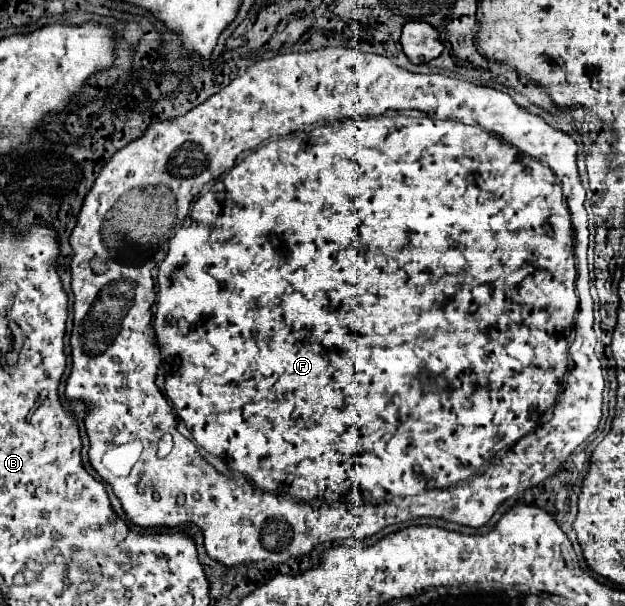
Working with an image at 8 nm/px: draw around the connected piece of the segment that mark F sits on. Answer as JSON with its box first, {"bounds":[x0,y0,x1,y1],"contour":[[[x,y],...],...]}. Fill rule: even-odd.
{"bounds":[65,46,605,566],"contour":[[[337,46],[337,48],[321,48],[321,50],[313,50],[313,52],[293,52],[293,54],[279,54],[279,56],[273,56],[273,58],[269,58],[269,60],[261,60],[261,62],[259,62],[259,64],[253,64],[253,66],[249,66],[249,68],[247,68],[247,72],[245,72],[245,74],[241,74],[241,76],[239,76],[239,78],[235,78],[235,80],[233,80],[233,82],[231,82],[231,84],[229,84],[229,86],[225,86],[225,88],[223,88],[223,90],[221,90],[221,92],[217,92],[217,94],[215,94],[215,96],[211,96],[211,98],[209,98],[209,100],[205,100],[205,102],[203,102],[203,104],[199,104],[199,106],[195,106],[195,108],[193,108],[193,110],[189,110],[189,112],[187,112],[187,114],[185,114],[185,116],[177,116],[177,118],[173,118],[173,120],[167,120],[167,122],[157,122],[157,124],[151,124],[151,126],[149,126],[149,130],[147,130],[147,132],[145,132],[145,134],[143,134],[143,136],[141,136],[141,138],[137,138],[137,140],[135,140],[135,142],[131,142],[131,144],[127,144],[127,146],[125,146],[125,148],[121,148],[121,150],[119,150],[119,152],[117,152],[117,154],[115,154],[115,156],[113,156],[113,158],[111,158],[111,160],[109,160],[109,162],[107,162],[107,164],[105,164],[105,166],[103,166],[103,170],[101,170],[101,172],[99,172],[99,176],[97,176],[97,180],[95,180],[95,184],[93,184],[93,188],[91,188],[91,192],[89,192],[89,194],[87,194],[87,198],[85,198],[85,202],[83,202],[83,208],[81,208],[81,214],[79,214],[79,218],[77,218],[77,226],[75,226],[75,228],[73,228],[73,234],[71,234],[71,238],[69,238],[69,240],[71,240],[71,248],[73,248],[73,260],[71,260],[71,274],[73,274],[73,284],[71,284],[71,288],[73,288],[73,296],[75,296],[75,304],[73,304],[73,310],[75,310],[75,318],[73,318],[73,336],[71,336],[71,354],[73,354],[73,370],[71,370],[71,376],[69,376],[69,380],[67,380],[67,390],[65,390],[65,396],[67,396],[67,398],[69,398],[69,400],[85,400],[85,402],[89,402],[89,406],[91,406],[91,410],[89,410],[89,414],[87,414],[87,420],[85,420],[85,428],[87,428],[87,436],[89,436],[89,442],[91,442],[91,448],[89,448],[89,460],[91,460],[91,464],[93,464],[93,468],[95,468],[95,470],[97,470],[97,474],[99,474],[99,476],[101,476],[101,478],[103,478],[103,480],[105,480],[105,482],[107,482],[107,484],[111,484],[111,488],[113,488],[113,492],[115,492],[115,496],[117,496],[117,498],[119,498],[119,500],[121,500],[121,504],[123,504],[123,510],[125,510],[125,512],[127,512],[127,516],[129,516],[129,520],[131,520],[131,522],[133,522],[133,524],[137,524],[137,526],[143,526],[143,528],[155,528],[155,526],[175,526],[175,524],[185,524],[185,522],[193,522],[193,524],[197,524],[197,526],[199,526],[199,528],[201,528],[201,530],[203,530],[203,534],[205,534],[205,548],[207,548],[207,554],[209,554],[209,556],[211,556],[211,558],[213,558],[213,560],[219,560],[219,562],[223,562],[223,564],[227,564],[227,566],[235,566],[235,564],[241,564],[241,562],[259,562],[259,560],[269,560],[269,562],[273,562],[273,564],[279,564],[279,562],[285,562],[285,560],[289,560],[289,558],[291,558],[291,556],[303,556],[303,554],[309,554],[309,552],[311,552],[311,550],[313,550],[313,548],[315,548],[315,546],[317,546],[317,544],[323,544],[323,542],[327,542],[327,540],[345,540],[345,538],[355,538],[355,540],[365,540],[365,538],[369,538],[369,536],[373,536],[373,534],[377,534],[377,532],[379,532],[379,530],[383,530],[383,528],[385,528],[385,526],[391,526],[391,524],[399,524],[399,522],[407,522],[407,520],[415,520],[415,518],[423,518],[423,516],[429,516],[429,518],[443,518],[443,520],[447,520],[447,522],[455,522],[455,524],[461,524],[461,526],[471,526],[471,528],[481,528],[481,526],[485,526],[485,524],[487,524],[487,522],[489,522],[489,518],[491,518],[491,516],[493,516],[493,512],[495,512],[495,510],[497,510],[497,506],[499,506],[499,504],[501,504],[501,502],[503,502],[503,500],[505,500],[505,498],[507,498],[507,496],[513,496],[513,494],[515,494],[515,492],[519,492],[519,490],[525,490],[525,488],[529,488],[529,486],[535,486],[535,484],[539,484],[539,482],[541,482],[541,480],[545,480],[545,478],[549,478],[549,476],[553,476],[553,474],[555,474],[555,472],[557,472],[557,470],[559,470],[559,466],[561,466],[561,464],[565,464],[565,460],[567,460],[567,456],[569,456],[569,454],[571,454],[571,452],[573,452],[573,450],[575,450],[575,448],[577,448],[577,446],[579,446],[579,444],[581,444],[581,442],[585,442],[585,440],[587,440],[587,438],[589,438],[589,434],[591,434],[591,432],[593,432],[593,430],[595,430],[595,428],[597,428],[597,424],[599,424],[599,420],[601,420],[601,404],[603,404],[603,398],[601,398],[601,392],[603,392],[603,386],[605,386],[605,380],[603,380],[603,372],[601,372],[601,364],[599,364],[599,358],[597,358],[597,356],[595,356],[595,333],[594,333],[594,330],[593,330],[593,325],[594,325],[594,314],[593,314],[593,307],[594,307],[594,301],[593,301],[593,299],[592,299],[592,297],[591,297],[591,294],[590,294],[590,283],[589,283],[589,269],[588,269],[588,266],[587,266],[587,251],[588,251],[588,245],[589,245],[589,228],[588,228],[588,215],[587,215],[587,212],[585,212],[585,208],[583,208],[583,200],[585,200],[585,188],[583,188],[583,186],[581,186],[581,180],[579,180],[579,174],[577,174],[577,164],[575,164],[575,162],[577,162],[577,148],[579,148],[579,146],[577,146],[577,144],[575,144],[575,140],[573,140],[573,138],[571,138],[571,136],[567,136],[567,134],[563,134],[563,132],[557,132],[557,130],[555,130],[555,128],[551,128],[551,126],[549,126],[549,124],[547,124],[547,122],[545,122],[545,120],[543,120],[543,118],[539,118],[539,116],[533,116],[533,114],[529,114],[529,112],[527,112],[527,110],[523,110],[523,108],[519,108],[519,106],[517,106],[517,104],[515,104],[515,102],[513,102],[513,100],[511,100],[511,96],[509,96],[509,94],[503,94],[503,92],[499,92],[499,90],[493,90],[493,88],[483,88],[483,86],[475,86],[475,84],[471,84],[471,82],[465,82],[465,80],[455,80],[455,78],[449,78],[449,76],[443,76],[443,74],[413,74],[413,72],[407,72],[407,70],[403,70],[403,68],[399,68],[399,66],[395,66],[395,64],[393,64],[393,62],[391,62],[391,60],[389,60],[389,58],[385,58],[385,56],[377,56],[377,54],[363,54],[363,52],[357,52],[357,50],[347,50],[347,48],[341,48],[341,46]],[[411,108],[415,108],[415,110],[421,110],[421,112],[425,112],[425,114],[427,114],[427,116],[435,116],[435,118],[441,118],[441,120],[433,120],[433,118],[427,118],[427,116],[425,116],[425,118],[407,118],[407,116],[393,116],[393,118],[391,118],[391,116],[381,116],[381,114],[385,114],[385,110],[395,110],[395,112],[401,112],[401,110],[411,110]],[[323,122],[333,122],[333,124],[325,124],[325,126],[319,126],[319,128],[315,128],[315,130],[311,130],[311,132],[303,132],[303,130],[305,130],[305,128],[309,128],[309,126],[311,126],[311,124],[323,124]],[[269,136],[287,136],[287,138],[281,138],[281,140],[275,140],[275,142],[269,142],[269,144],[267,144],[267,146],[263,146],[263,148],[259,148],[259,150],[257,150],[257,152],[253,152],[253,154],[249,154],[249,156],[247,156],[247,158],[245,158],[245,160],[243,160],[243,162],[239,162],[239,164],[237,164],[237,166],[233,166],[233,162],[235,162],[235,160],[237,160],[237,158],[239,158],[239,154],[241,154],[241,152],[245,152],[245,150],[251,150],[251,148],[255,148],[255,146],[259,146],[259,144],[261,144],[261,142],[263,142],[263,140],[267,140],[267,138],[269,138]],[[213,178],[217,178],[217,180],[215,180],[215,184],[213,184],[213,186],[211,186],[211,190],[209,190],[209,192],[207,192],[207,194],[201,194],[201,198],[199,198],[199,200],[197,200],[197,202],[195,202],[195,204],[193,204],[193,208],[191,208],[191,214],[189,214],[189,206],[191,206],[191,202],[193,202],[193,200],[195,200],[195,198],[197,198],[197,194],[199,194],[199,192],[201,192],[201,190],[203,190],[203,188],[201,188],[201,186],[203,186],[203,184],[207,184],[207,182],[211,182],[211,180],[213,180]],[[561,188],[563,188],[563,194],[565,194],[565,200],[567,200],[567,206],[569,206],[569,212],[571,212],[571,214],[569,214],[569,212],[567,212],[567,208],[565,208],[565,204],[563,204],[563,196],[561,196]],[[155,268],[159,268],[159,278],[157,278],[157,312],[155,312],[155,290],[153,290],[153,278],[151,278],[151,272],[153,272],[153,270],[155,270]],[[575,312],[577,312],[577,317],[576,317],[576,320],[575,320],[575,326],[574,326],[574,327],[575,327],[575,337],[574,337],[574,338],[573,338],[573,342],[571,342],[571,322],[573,322],[573,316],[575,316]],[[569,358],[571,358],[571,364],[569,364],[569,382],[567,382],[567,384],[565,384],[565,388],[563,388],[563,392],[561,392],[561,394],[559,394],[559,390],[561,390],[561,386],[563,386],[563,380],[565,380],[565,374],[567,374],[567,362],[569,362]],[[161,360],[163,360],[163,364],[165,364],[165,368],[167,368],[167,380],[165,380],[165,376],[164,376],[164,375],[159,375],[159,370],[161,370]],[[164,382],[165,382],[165,394],[167,394],[167,396],[169,396],[169,400],[171,400],[171,402],[173,402],[173,408],[175,408],[175,412],[177,412],[177,416],[175,416],[175,412],[173,412],[173,408],[172,408],[172,407],[171,407],[171,405],[170,405],[170,404],[169,404],[169,402],[167,402],[167,398],[165,398],[165,394],[163,394],[163,392],[161,392],[161,388],[159,388],[159,387],[164,387]],[[551,406],[553,406],[553,416],[551,416],[551,418],[549,418],[549,420],[547,420],[547,422],[543,422],[543,416],[545,416],[545,412],[547,412],[547,410],[549,410],[549,408],[551,408]],[[165,432],[171,432],[171,436],[173,436],[173,450],[171,450],[171,452],[169,452],[169,456],[165,456],[165,458],[157,458],[157,442],[159,442],[159,438],[161,438],[161,436],[163,436],[163,434],[165,434]],[[125,450],[137,450],[137,458],[129,458],[129,454],[125,454]],[[483,466],[485,466],[485,472],[483,472],[483,473],[478,473],[478,474],[477,474],[477,472],[479,472],[479,470],[481,470],[481,468],[483,468]],[[435,484],[437,484],[437,488],[445,488],[445,486],[449,486],[449,488],[445,488],[445,490],[443,490],[443,492],[445,492],[445,494],[437,494],[437,492],[435,492]],[[349,490],[359,490],[359,492],[361,492],[361,494],[363,494],[363,496],[371,496],[371,498],[373,498],[373,500],[377,500],[377,498],[395,498],[395,496],[413,496],[413,494],[417,494],[417,496],[413,496],[413,498],[395,498],[395,500],[391,500],[391,502],[387,502],[387,500],[383,500],[383,502],[373,502],[373,500],[371,500],[371,498],[359,498],[359,500],[357,500],[357,502],[347,502],[347,504],[337,504],[337,506],[335,506],[335,504],[328,504],[328,503],[327,503],[327,502],[341,502],[341,500],[343,500],[343,498],[345,498],[345,496],[347,496],[347,492],[349,492]]]}

